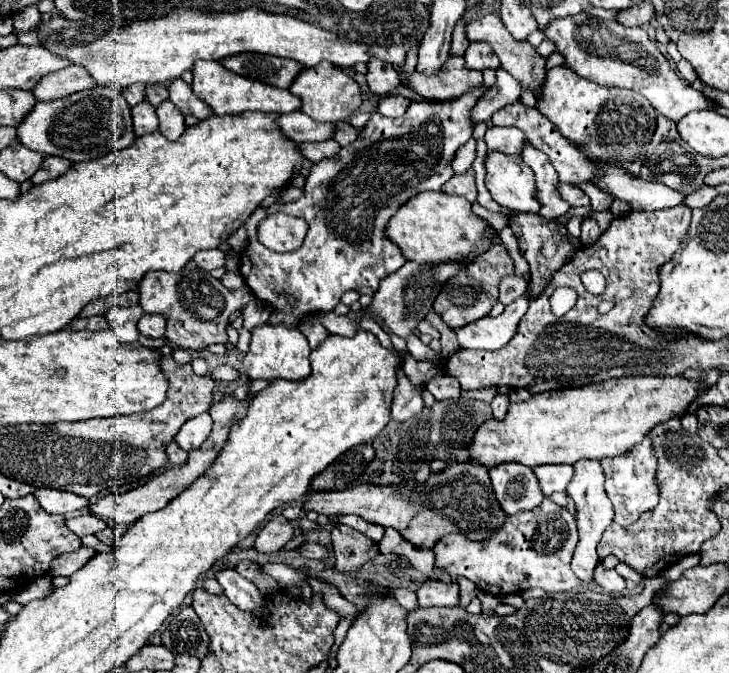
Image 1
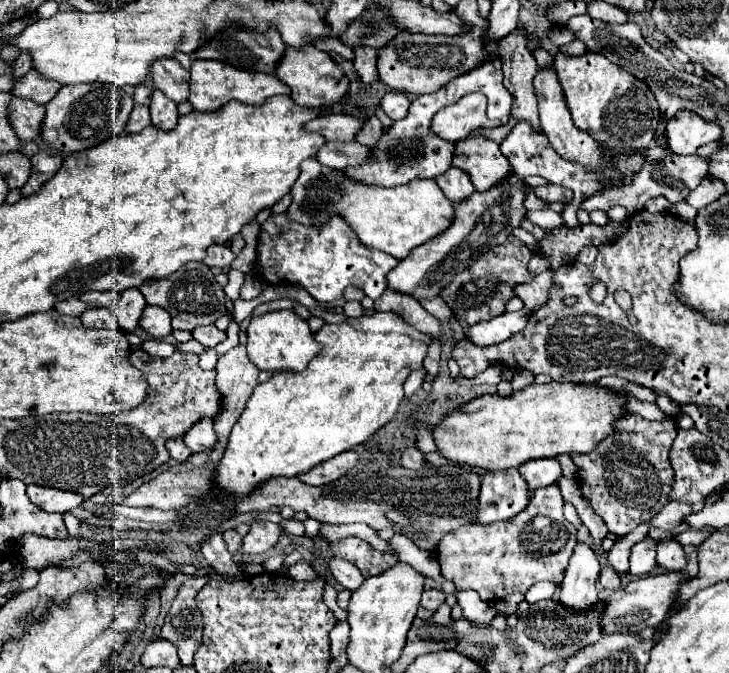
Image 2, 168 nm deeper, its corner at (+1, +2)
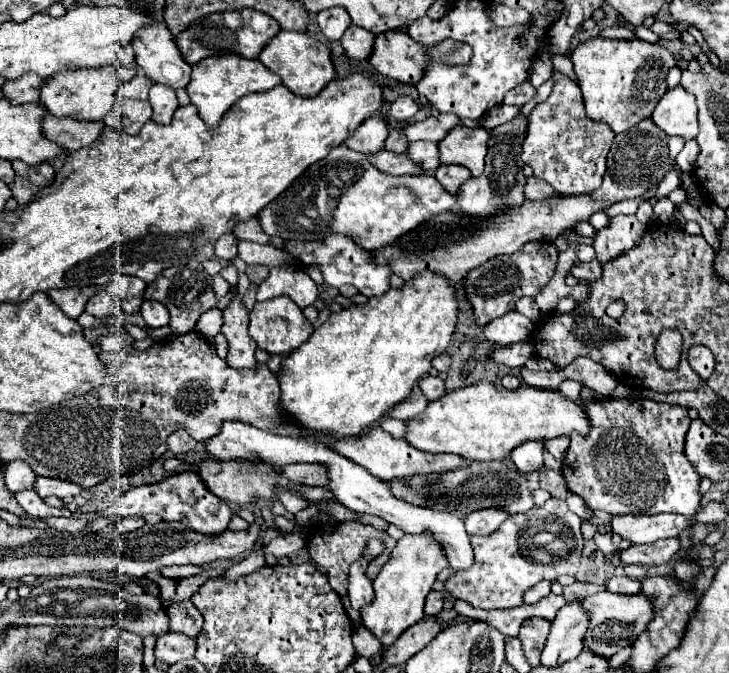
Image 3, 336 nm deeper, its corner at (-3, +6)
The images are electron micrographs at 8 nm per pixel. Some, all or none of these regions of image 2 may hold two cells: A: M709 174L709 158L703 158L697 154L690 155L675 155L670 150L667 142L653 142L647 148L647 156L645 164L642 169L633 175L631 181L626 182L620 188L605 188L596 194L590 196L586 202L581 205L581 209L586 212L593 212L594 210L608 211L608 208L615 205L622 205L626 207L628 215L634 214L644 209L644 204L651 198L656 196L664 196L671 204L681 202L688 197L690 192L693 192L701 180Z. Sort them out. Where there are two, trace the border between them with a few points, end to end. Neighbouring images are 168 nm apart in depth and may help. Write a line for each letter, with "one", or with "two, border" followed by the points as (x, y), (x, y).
A: one

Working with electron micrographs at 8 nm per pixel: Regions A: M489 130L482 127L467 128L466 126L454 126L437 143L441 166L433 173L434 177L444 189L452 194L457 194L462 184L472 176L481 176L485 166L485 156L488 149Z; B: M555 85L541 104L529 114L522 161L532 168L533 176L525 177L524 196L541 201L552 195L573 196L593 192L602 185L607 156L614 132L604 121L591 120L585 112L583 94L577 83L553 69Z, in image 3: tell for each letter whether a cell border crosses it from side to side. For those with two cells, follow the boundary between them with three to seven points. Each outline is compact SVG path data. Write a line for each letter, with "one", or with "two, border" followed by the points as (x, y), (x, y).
A: two, border (441, 164), (463, 165), (472, 175)
B: two, border (533, 176), (543, 179), (555, 194)

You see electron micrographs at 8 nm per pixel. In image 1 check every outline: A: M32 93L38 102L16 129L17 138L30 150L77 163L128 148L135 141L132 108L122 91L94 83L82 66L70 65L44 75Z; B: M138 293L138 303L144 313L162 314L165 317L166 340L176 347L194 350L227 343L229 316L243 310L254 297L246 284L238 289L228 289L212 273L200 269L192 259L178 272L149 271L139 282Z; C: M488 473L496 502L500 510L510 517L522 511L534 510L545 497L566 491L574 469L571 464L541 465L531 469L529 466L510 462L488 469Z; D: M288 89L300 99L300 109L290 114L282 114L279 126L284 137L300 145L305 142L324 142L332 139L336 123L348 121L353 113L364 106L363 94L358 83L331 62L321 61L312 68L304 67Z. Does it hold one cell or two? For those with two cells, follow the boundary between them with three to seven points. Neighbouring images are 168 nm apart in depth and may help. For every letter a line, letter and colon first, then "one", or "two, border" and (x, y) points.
A: two, border (96, 84), (79, 91), (74, 91), (64, 97), (58, 97), (49, 101), (38, 101)
B: one
C: two, border (532, 468), (538, 487), (545, 496)
D: two, border (300, 108), (317, 121), (333, 121), (335, 123)

